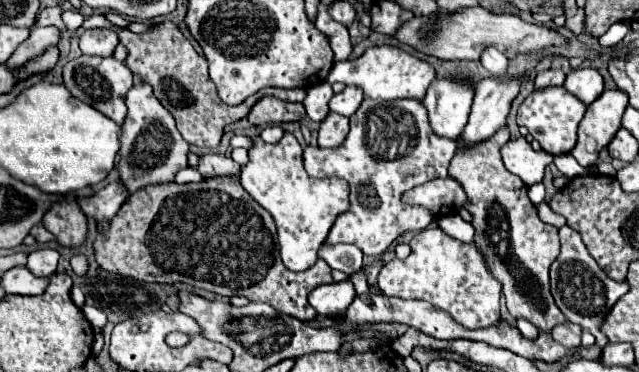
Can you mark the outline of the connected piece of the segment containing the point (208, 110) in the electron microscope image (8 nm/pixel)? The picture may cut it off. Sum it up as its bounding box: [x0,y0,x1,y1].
[85,16,305,148]

